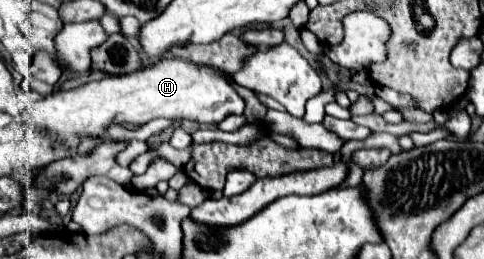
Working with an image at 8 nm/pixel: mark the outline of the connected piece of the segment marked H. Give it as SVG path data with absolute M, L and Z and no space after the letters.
M165 55L155 65L129 75L103 77L71 91L51 93L43 101L29 105L21 123L39 125L55 139L77 145L79 137L103 135L105 127L111 123L131 123L139 127L151 119L167 117L217 125L229 115L243 115L243 109L245 101L233 89L229 73L219 73L219 69L211 69L209 65L195 65L193 61Z

